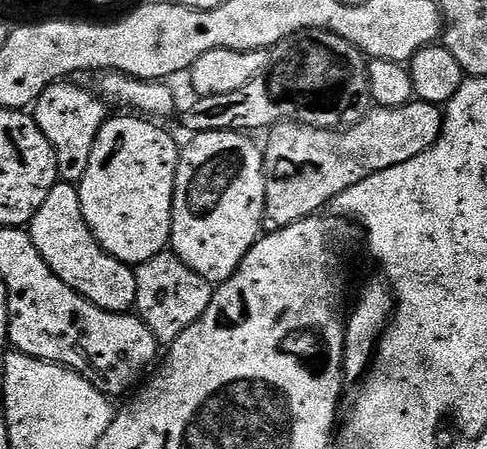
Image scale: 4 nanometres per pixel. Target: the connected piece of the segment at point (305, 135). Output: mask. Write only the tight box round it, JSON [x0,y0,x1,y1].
[262,98,444,232]

